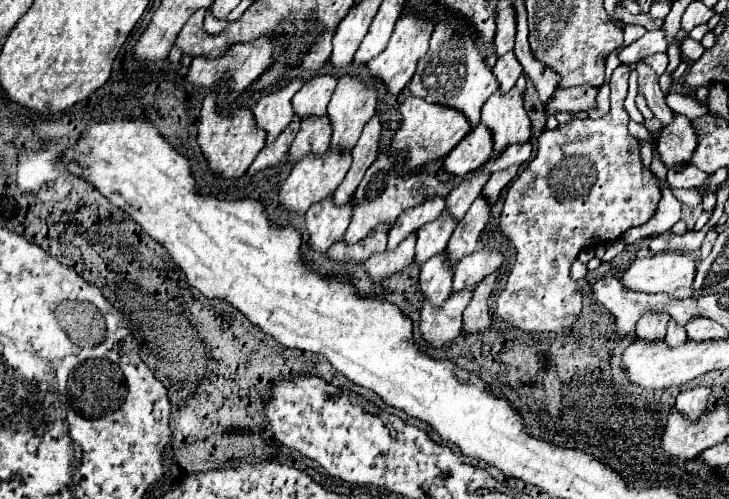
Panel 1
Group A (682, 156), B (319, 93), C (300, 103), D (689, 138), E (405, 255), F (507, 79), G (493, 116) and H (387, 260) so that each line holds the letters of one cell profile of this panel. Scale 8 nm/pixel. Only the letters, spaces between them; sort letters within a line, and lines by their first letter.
A D
B C
E H
F
G

